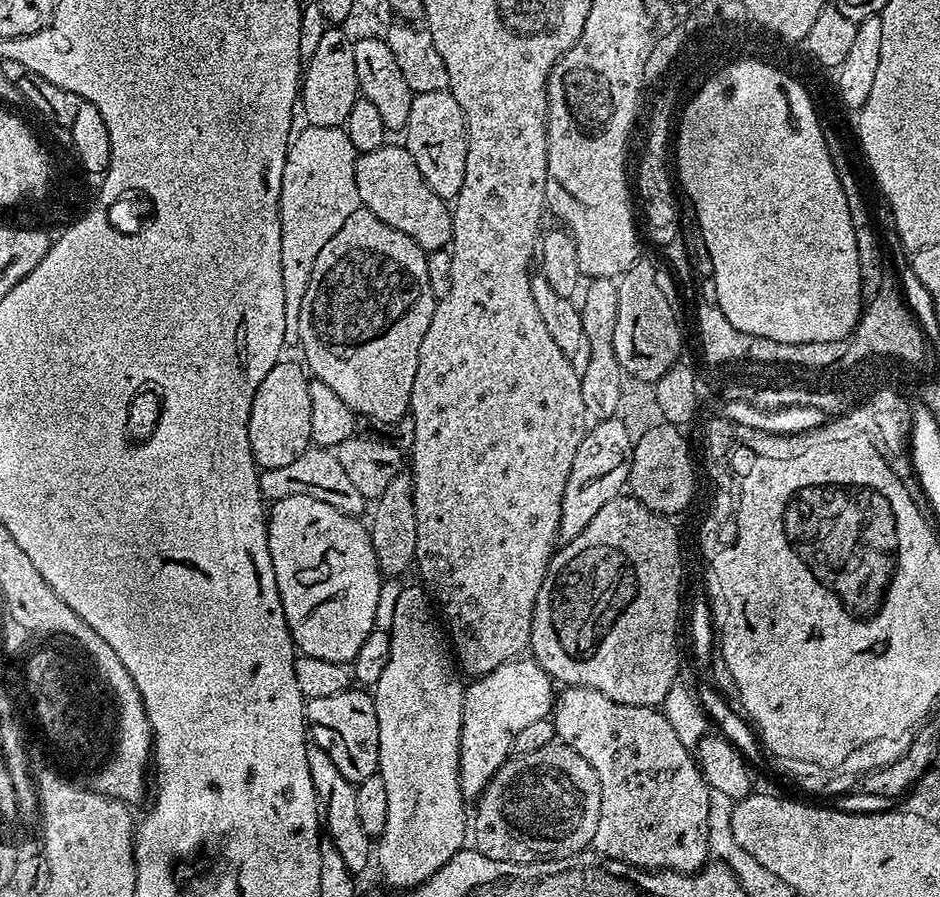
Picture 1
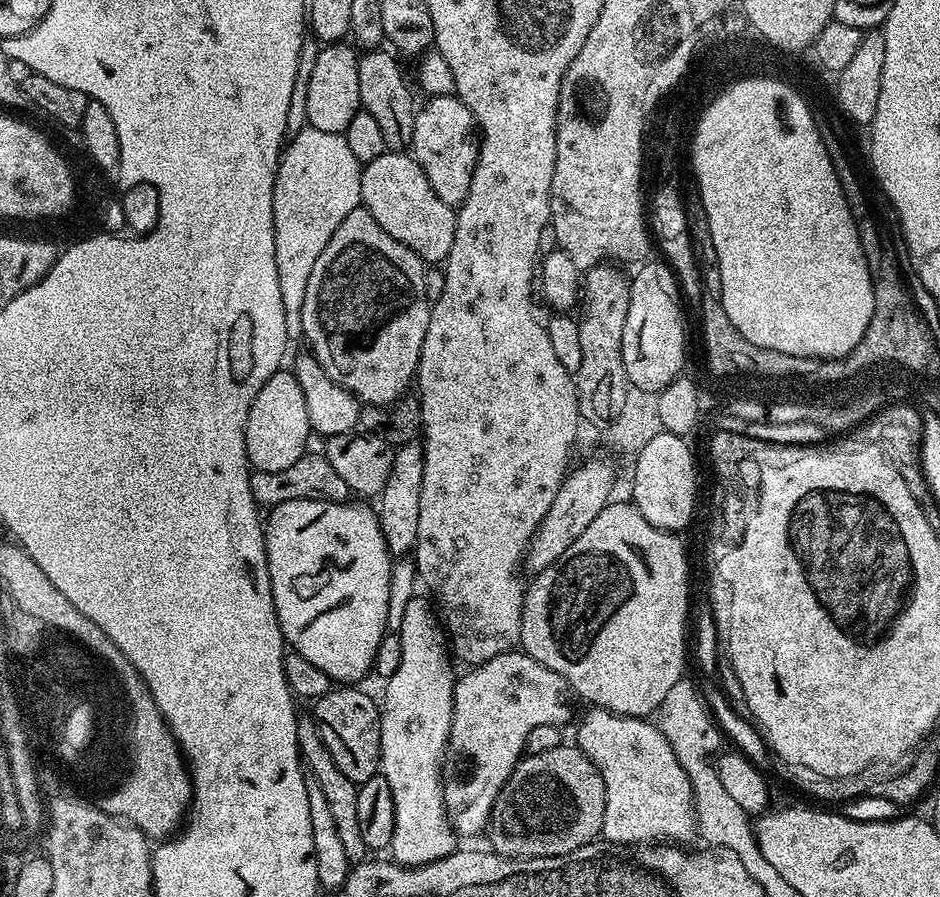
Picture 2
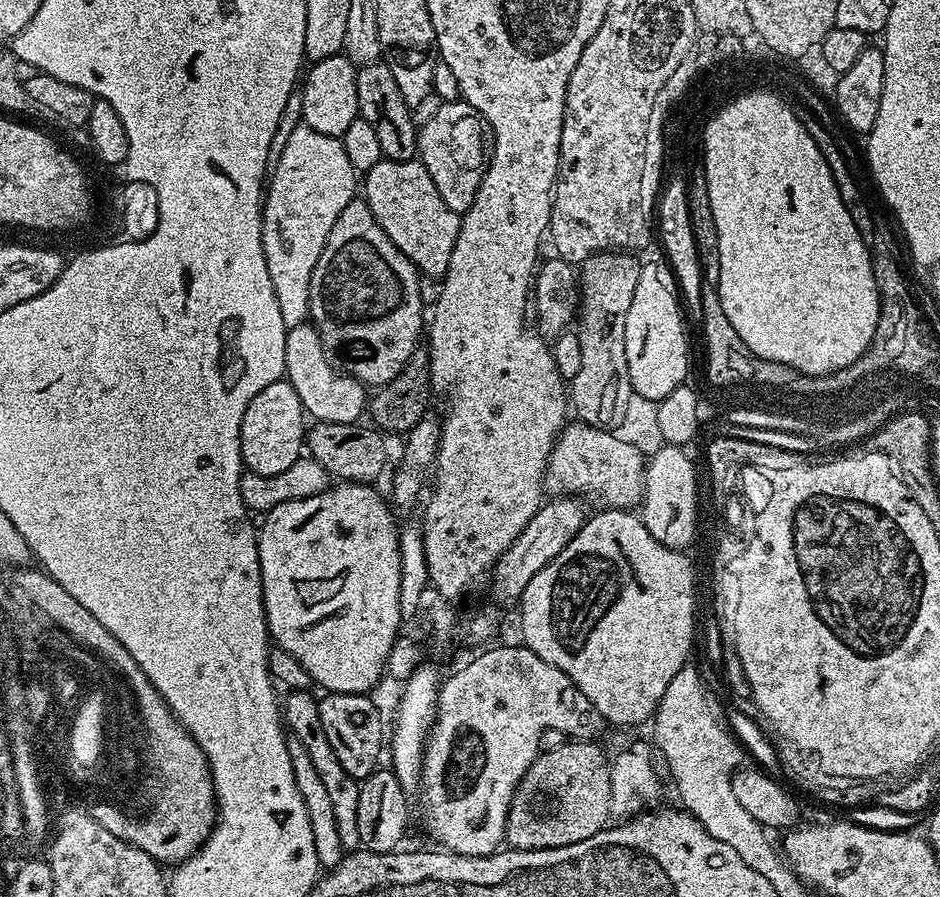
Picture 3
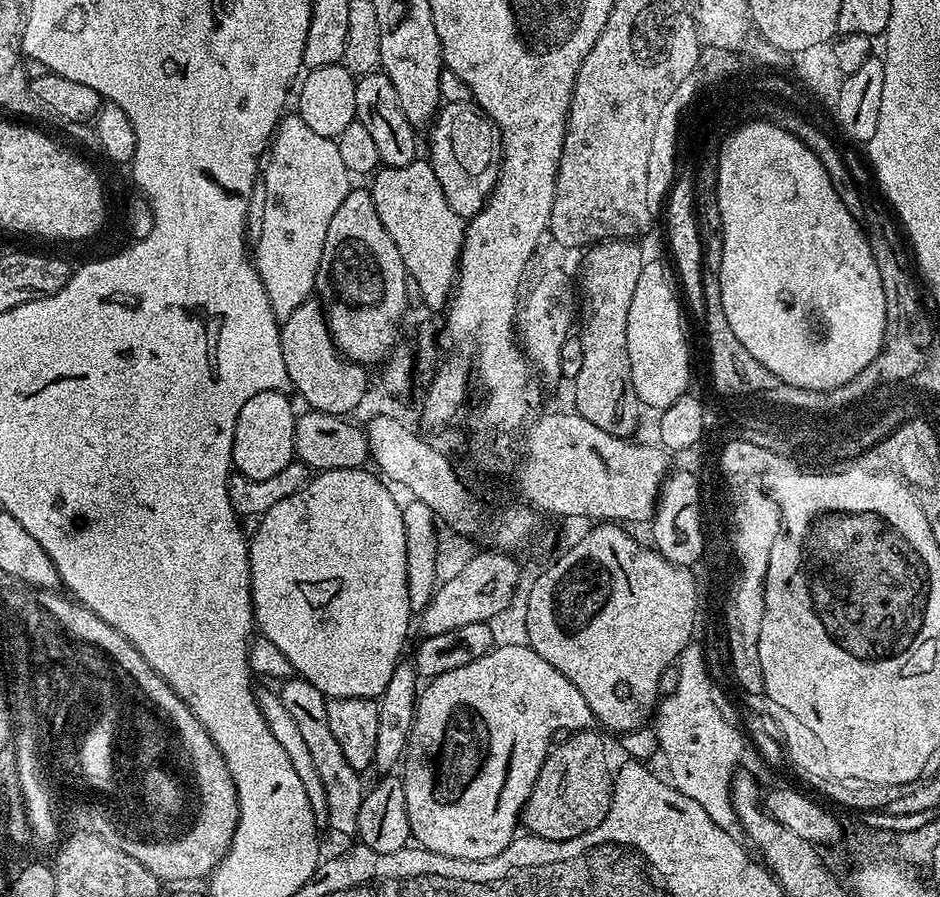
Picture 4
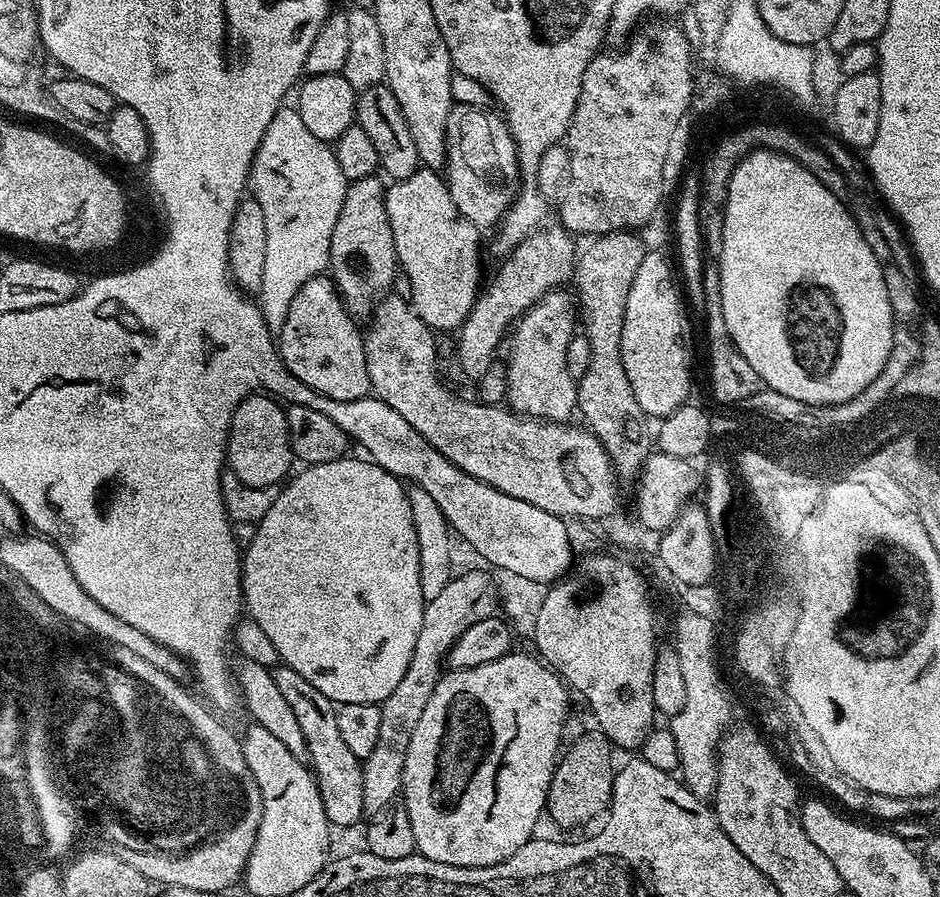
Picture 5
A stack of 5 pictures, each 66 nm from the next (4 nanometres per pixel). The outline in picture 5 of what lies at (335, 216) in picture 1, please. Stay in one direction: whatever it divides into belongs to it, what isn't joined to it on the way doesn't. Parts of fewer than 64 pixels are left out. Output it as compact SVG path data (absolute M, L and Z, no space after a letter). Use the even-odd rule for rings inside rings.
M281 106L262 134L248 183L250 196L262 206L266 220L266 260L258 303L268 331L278 334L286 326L294 294L328 268L334 222L338 222L350 182L338 166L335 151L306 130L295 107Z

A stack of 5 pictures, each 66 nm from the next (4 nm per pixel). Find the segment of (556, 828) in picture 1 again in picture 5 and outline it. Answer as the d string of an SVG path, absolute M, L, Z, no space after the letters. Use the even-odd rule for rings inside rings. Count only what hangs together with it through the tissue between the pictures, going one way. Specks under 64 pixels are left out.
M585 730L577 740L567 745L566 751L557 759L550 782L547 819L552 819L560 828L580 828L590 823L595 816L603 817L609 811L614 783L612 752L612 741L607 740L599 730Z

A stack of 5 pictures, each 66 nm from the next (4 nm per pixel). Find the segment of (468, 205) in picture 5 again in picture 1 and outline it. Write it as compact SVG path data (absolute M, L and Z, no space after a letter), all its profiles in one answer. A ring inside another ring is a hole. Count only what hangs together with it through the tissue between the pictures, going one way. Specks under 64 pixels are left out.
M418 92L413 95L410 118L402 133L402 144L408 149L410 158L414 158L414 166L422 170L422 178L430 190L434 190L434 194L446 202L455 201L466 178L468 127L462 106L458 106L451 92Z

